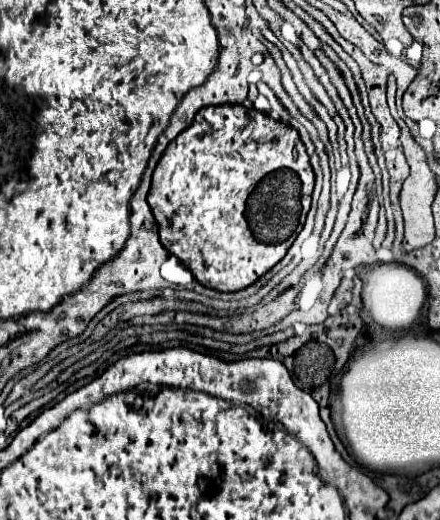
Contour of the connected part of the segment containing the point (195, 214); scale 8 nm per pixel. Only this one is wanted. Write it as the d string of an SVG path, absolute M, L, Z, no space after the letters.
M240 104L202 108L192 126L180 132L168 144L152 176L152 188L146 200L158 222L162 246L174 254L202 286L218 292L238 292L248 288L272 266L276 266L290 248L254 242L254 234L250 234L250 226L246 226L246 198L250 194L246 194L246 190L238 190L238 186L218 186L218 178L214 178L214 170L210 170L210 154L214 154L214 150L226 150L226 146L234 146L234 138L238 138L238 134L242 134L242 138L274 138L274 130L266 130L266 126L274 126L274 120L268 114L262 114L254 108L248 110Z

